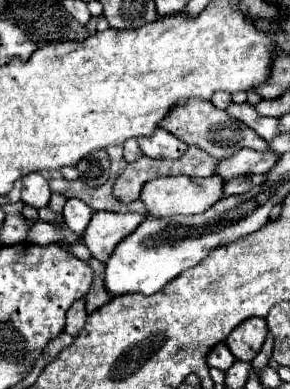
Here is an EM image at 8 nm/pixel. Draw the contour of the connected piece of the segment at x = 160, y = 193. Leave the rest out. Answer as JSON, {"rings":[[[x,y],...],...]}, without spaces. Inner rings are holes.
{"rings":[[[220,175],[214,177],[160,177],[158,181],[152,181],[142,189],[142,201],[150,209],[150,215],[154,217],[174,217],[174,215],[194,215],[204,213],[214,203],[218,203],[224,197],[224,185],[226,181]]]}

